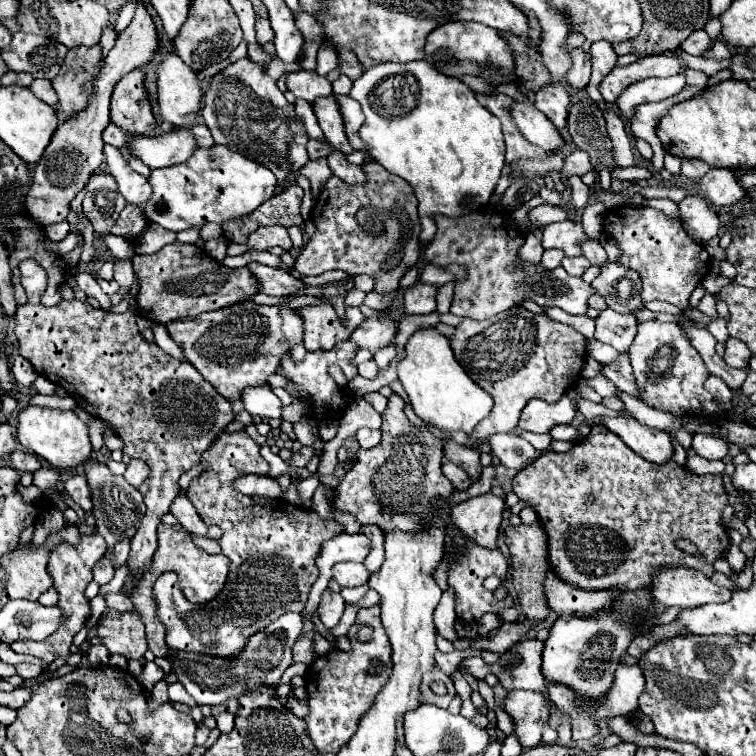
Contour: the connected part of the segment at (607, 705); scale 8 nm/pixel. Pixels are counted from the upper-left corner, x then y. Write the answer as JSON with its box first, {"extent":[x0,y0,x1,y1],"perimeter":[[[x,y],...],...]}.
{"extent":[574,664,646,722],"perimeter":[[[620,664],[620,668],[614,672],[610,690],[602,698],[586,698],[578,694],[574,698],[574,710],[590,714],[596,722],[604,720],[606,716],[630,716],[638,710],[638,698],[646,690],[644,686],[642,666]]]}

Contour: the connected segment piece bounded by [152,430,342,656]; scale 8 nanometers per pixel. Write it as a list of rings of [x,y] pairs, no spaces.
[[[244,432],[234,434],[220,434],[218,440],[212,444],[208,452],[202,456],[204,462],[208,462],[208,470],[190,482],[188,498],[194,504],[196,512],[206,524],[218,524],[224,530],[224,536],[220,538],[222,554],[232,560],[228,584],[224,586],[224,592],[218,596],[218,600],[212,600],[212,604],[204,606],[192,606],[178,586],[178,576],[174,572],[164,572],[152,588],[152,596],[156,602],[156,614],[160,622],[166,626],[166,644],[170,650],[190,650],[190,652],[204,652],[212,656],[236,656],[240,650],[240,644],[260,628],[266,628],[272,620],[280,618],[284,612],[302,612],[308,592],[312,584],[318,578],[318,568],[314,564],[316,552],[320,550],[320,544],[324,540],[330,540],[332,536],[338,536],[342,532],[342,526],[338,522],[326,522],[322,520],[314,510],[292,506],[284,500],[268,500],[268,498],[256,498],[256,496],[240,496],[238,492],[232,492],[232,480],[240,474],[268,474],[268,462],[260,456],[260,446]]]

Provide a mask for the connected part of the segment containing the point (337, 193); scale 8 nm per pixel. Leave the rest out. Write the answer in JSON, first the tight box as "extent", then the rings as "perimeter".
{"extent":[294,162,422,296],"perimeter":[[[368,162],[368,164],[362,166],[362,170],[364,170],[364,174],[366,174],[366,182],[364,182],[364,184],[348,184],[348,182],[340,180],[338,176],[330,176],[330,178],[326,180],[326,184],[324,184],[320,196],[316,198],[316,206],[312,208],[312,222],[316,224],[316,234],[310,238],[310,242],[304,246],[302,254],[296,258],[294,270],[298,270],[298,274],[314,274],[314,276],[316,276],[316,274],[322,274],[322,272],[328,272],[328,270],[336,270],[336,268],[348,272],[350,276],[368,274],[368,276],[374,280],[374,292],[378,292],[378,294],[382,294],[382,296],[394,296],[394,294],[398,292],[398,288],[400,288],[400,278],[418,262],[418,258],[420,258],[420,254],[422,254],[420,220],[418,220],[418,200],[416,200],[416,196],[414,196],[414,192],[412,192],[412,188],[410,188],[408,182],[404,182],[402,178],[390,174],[390,172],[384,170],[380,164]]]}

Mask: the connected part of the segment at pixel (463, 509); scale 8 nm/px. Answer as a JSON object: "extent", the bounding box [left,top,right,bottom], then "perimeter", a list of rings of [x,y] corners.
{"extent":[452,492,504,548],"perimeter":[[[486,492],[482,496],[456,504],[452,512],[452,524],[456,524],[456,528],[462,528],[462,532],[468,534],[468,538],[476,540],[476,544],[494,548],[500,534],[500,524],[504,520],[504,510],[504,498]]]}

